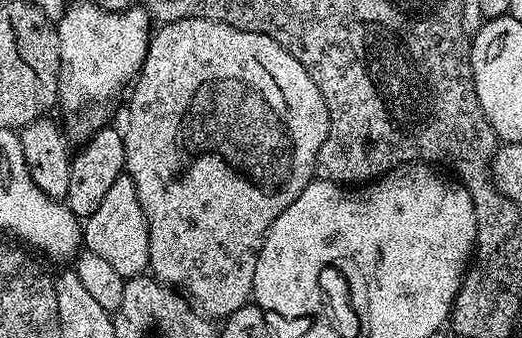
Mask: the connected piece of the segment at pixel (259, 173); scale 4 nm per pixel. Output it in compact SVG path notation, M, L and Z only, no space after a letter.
M184 18L158 25L150 37L147 56L132 83L132 90L133 95L129 98L129 119L125 126L123 125L124 169L127 177L135 184L135 192L147 220L149 270L157 281L164 282L184 294L206 318L224 320L231 312L243 308L250 301L255 280L255 264L270 224L296 200L307 183L314 181L319 148L323 140L327 140L329 131L329 109L315 80L307 76L303 64L299 64L299 60L295 60L295 56L291 56L287 48L271 40L271 36L247 32L206 18Z

